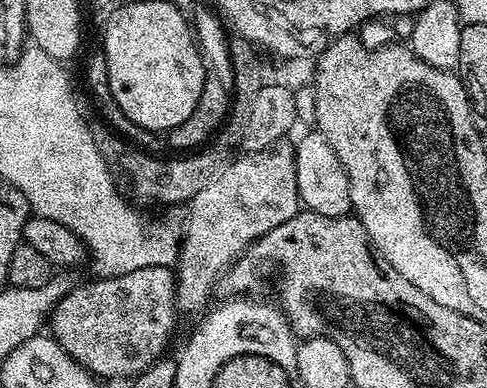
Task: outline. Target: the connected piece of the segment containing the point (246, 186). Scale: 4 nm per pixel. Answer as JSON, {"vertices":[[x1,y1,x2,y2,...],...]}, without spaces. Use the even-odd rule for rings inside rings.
{"vertices":[[282,139,271,143,271,147,263,147,254,153,242,152,238,161,233,161,230,165,222,164,217,174,207,183,207,187,203,187,203,191,199,191,192,201,188,202,189,222,186,223,185,229,183,225,183,240,179,245,179,256,175,266,177,308,182,314,204,314,210,304,209,288,215,285,215,279,224,274,252,241,267,235,267,231,279,227,279,223,287,223,287,219,299,212,301,196,295,183,293,147,292,140]]}

